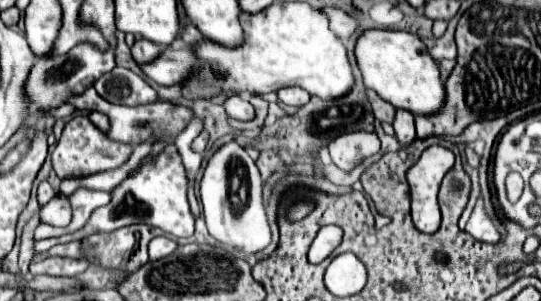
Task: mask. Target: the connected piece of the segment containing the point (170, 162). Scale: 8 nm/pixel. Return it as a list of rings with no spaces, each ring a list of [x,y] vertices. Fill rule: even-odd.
[[[174,143],[166,145],[158,155],[152,155],[134,175],[126,177],[118,187],[114,187],[110,191],[112,199],[108,205],[96,209],[92,213],[92,217],[88,219],[88,223],[72,233],[72,235],[62,235],[58,239],[46,239],[46,241],[36,241],[34,249],[36,253],[44,253],[50,247],[58,245],[58,243],[70,243],[70,241],[80,241],[92,233],[98,231],[116,231],[120,227],[126,225],[134,225],[134,223],[146,223],[152,227],[160,227],[164,233],[174,235],[174,237],[190,237],[194,233],[194,215],[190,213],[190,203],[188,203],[188,175],[182,163],[182,157],[176,149]]]

